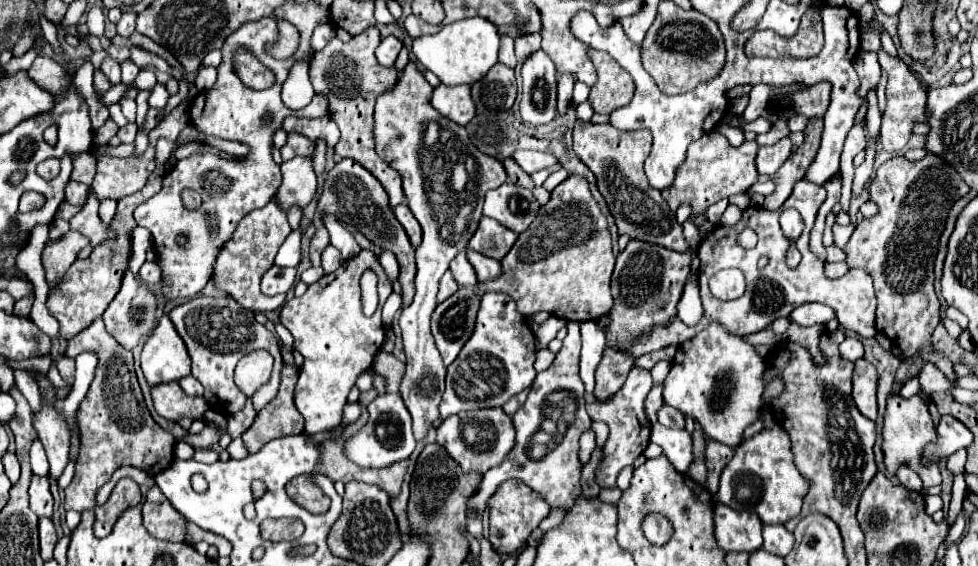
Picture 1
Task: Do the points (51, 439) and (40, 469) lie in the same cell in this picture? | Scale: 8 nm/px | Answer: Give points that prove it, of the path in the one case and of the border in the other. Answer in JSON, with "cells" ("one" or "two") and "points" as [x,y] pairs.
{"cells":"two","points":[[37,438],[41,441],[41,444],[44,446],[50,464],[48,476]]}

